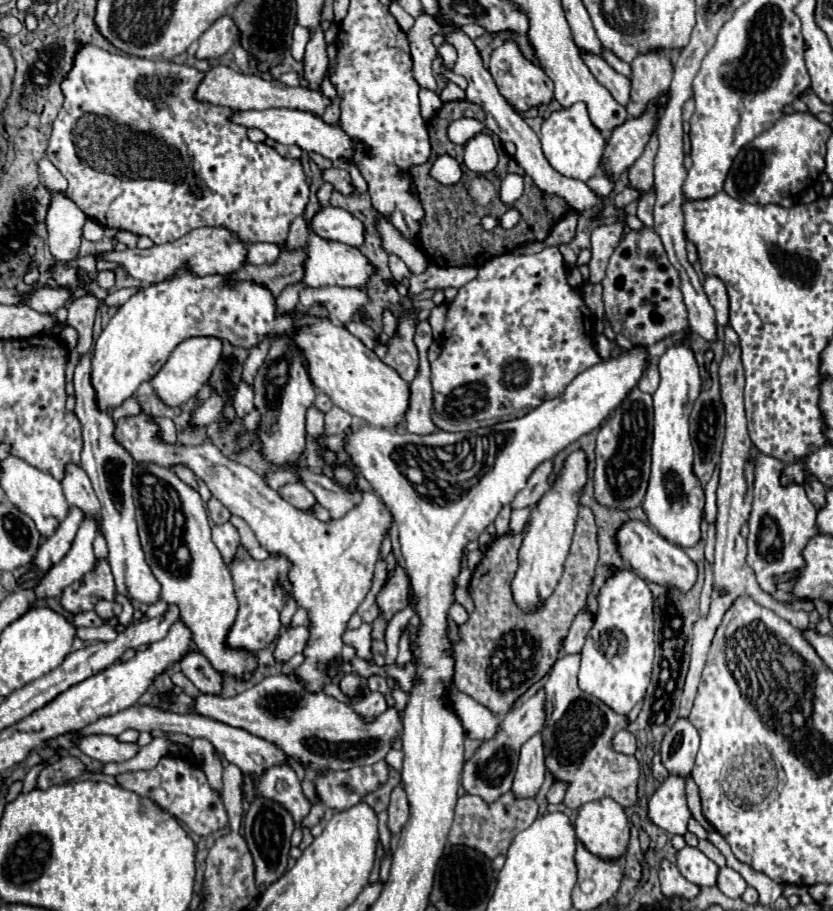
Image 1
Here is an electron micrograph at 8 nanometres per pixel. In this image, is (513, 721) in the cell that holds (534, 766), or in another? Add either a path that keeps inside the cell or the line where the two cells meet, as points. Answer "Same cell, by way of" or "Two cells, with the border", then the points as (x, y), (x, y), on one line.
Two cells, with the border (511, 791), (522, 746), (530, 738), (533, 738), (536, 734), (541, 733)

